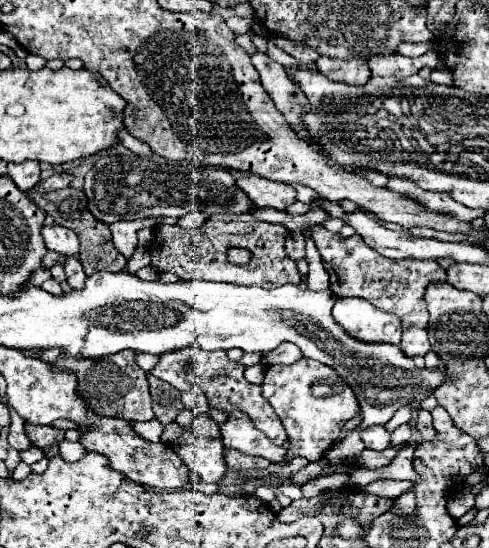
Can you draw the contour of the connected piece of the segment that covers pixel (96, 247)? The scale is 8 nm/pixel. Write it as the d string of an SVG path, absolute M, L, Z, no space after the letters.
M63 188L63 190L55 190L55 192L47 192L47 194L39 194L35 192L33 202L47 214L53 216L55 224L71 228L79 242L79 260L83 264L85 274L89 276L89 272L97 272L97 270L109 270L109 272L119 272L127 266L127 260L123 260L123 256L119 256L119 252L115 252L113 244L111 244L111 230L107 224L99 224L99 220L95 220L87 208L87 198L83 190L75 190L75 188Z

